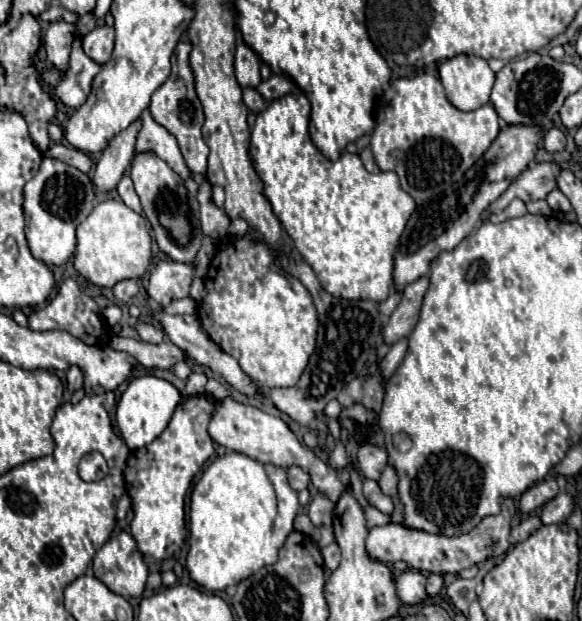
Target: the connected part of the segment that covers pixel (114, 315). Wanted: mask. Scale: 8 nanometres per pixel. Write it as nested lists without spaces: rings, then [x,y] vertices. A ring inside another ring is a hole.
[[[110,306],[102,311],[102,316],[104,316],[105,322],[112,327],[120,322],[122,311],[118,306]]]

